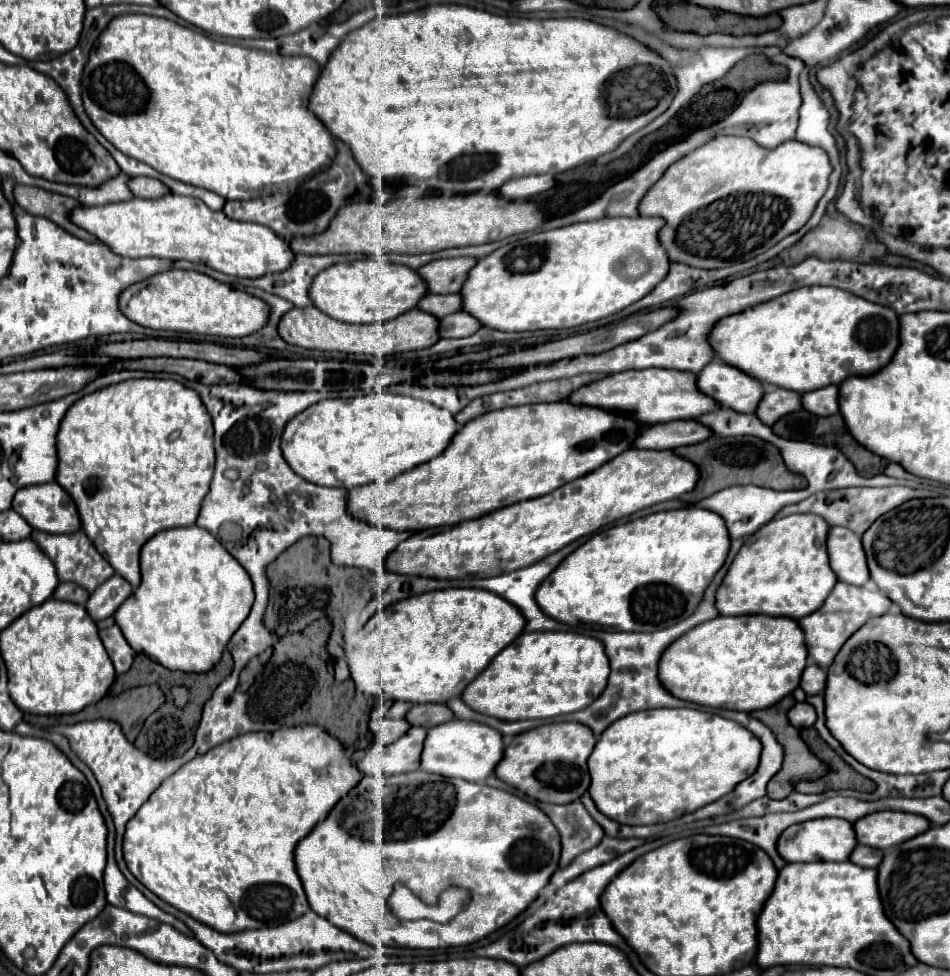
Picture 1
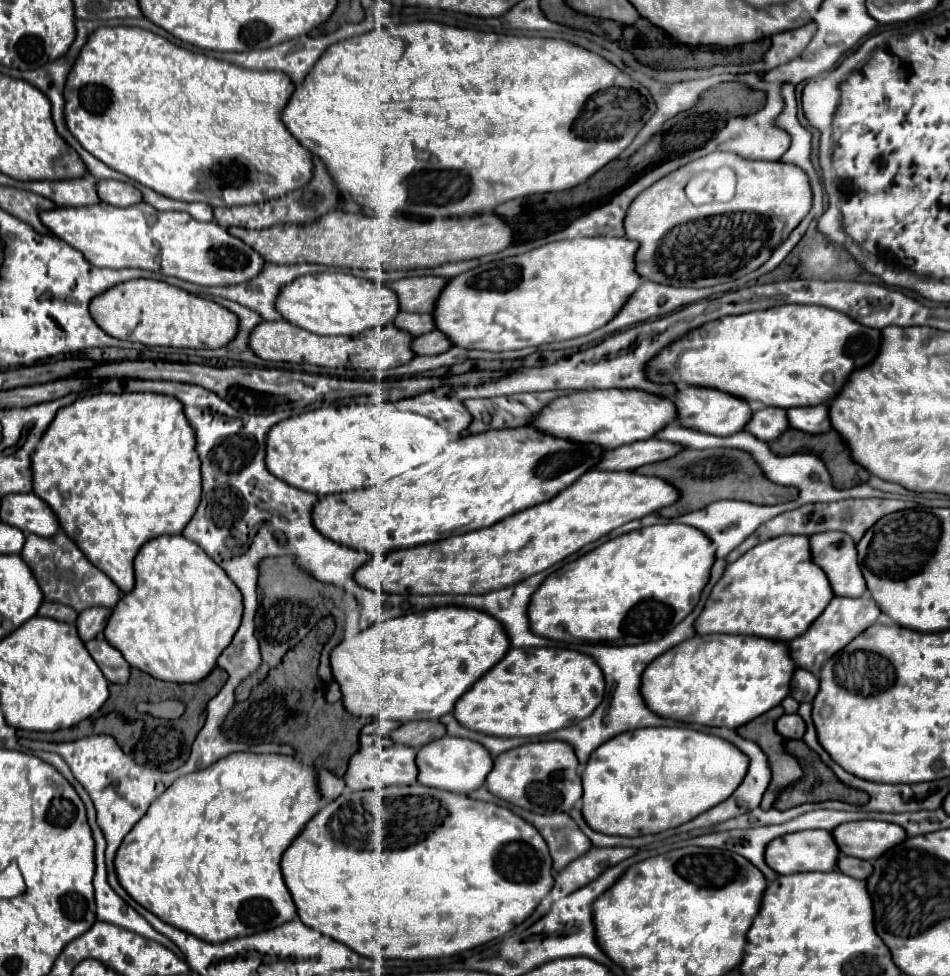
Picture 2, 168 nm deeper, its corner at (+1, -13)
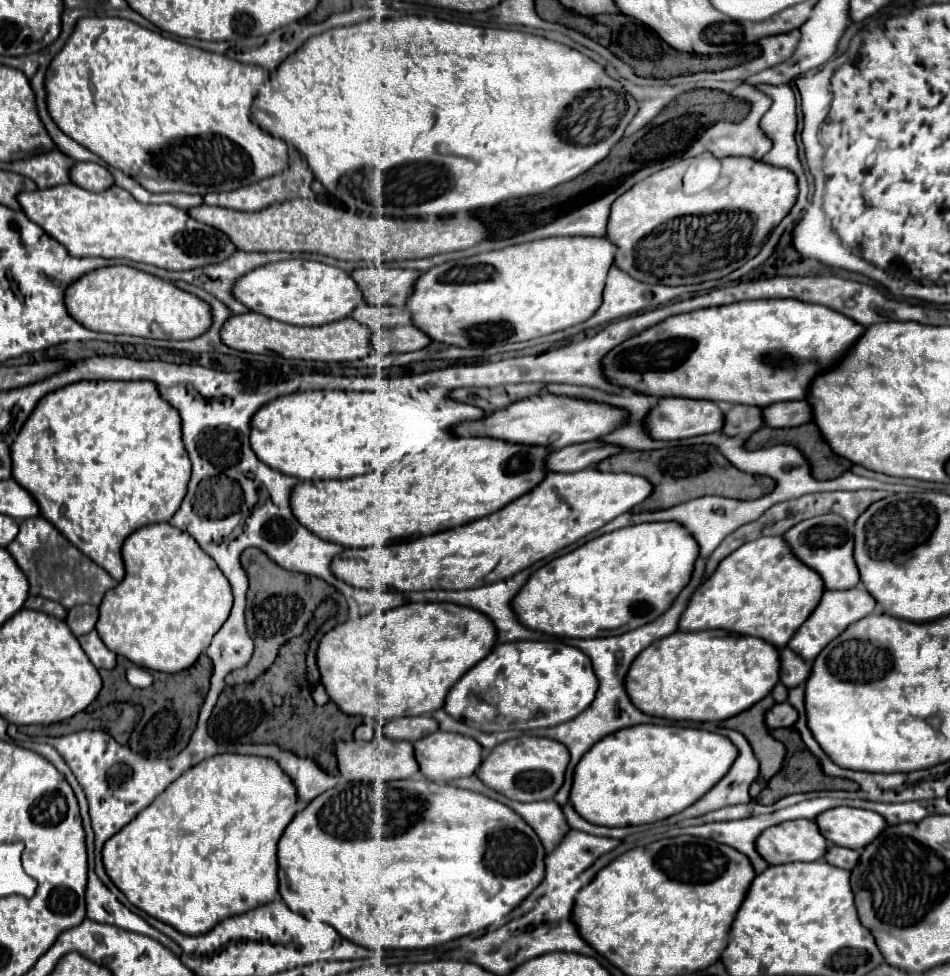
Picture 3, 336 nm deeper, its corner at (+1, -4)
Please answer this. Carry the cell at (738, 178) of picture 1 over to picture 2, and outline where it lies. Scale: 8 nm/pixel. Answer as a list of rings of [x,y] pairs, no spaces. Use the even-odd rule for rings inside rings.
[[[712,152],[646,188],[630,206],[624,228],[626,238],[640,242],[636,262],[642,278],[672,286],[706,288],[724,284],[760,268],[790,236],[812,208],[808,174],[794,164],[754,162],[732,152]],[[728,166],[738,176],[732,202],[694,206],[684,188],[702,170]]]

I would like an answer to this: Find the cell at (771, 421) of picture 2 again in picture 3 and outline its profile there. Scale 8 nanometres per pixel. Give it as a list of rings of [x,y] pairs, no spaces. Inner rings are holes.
[[[734,405],[724,413],[724,435],[740,435],[742,439],[750,437],[758,427],[762,427],[762,415],[760,407],[748,407],[748,405]]]

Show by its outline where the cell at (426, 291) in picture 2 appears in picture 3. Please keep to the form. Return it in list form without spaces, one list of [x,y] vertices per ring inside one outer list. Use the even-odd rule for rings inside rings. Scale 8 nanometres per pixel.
[[[364,267],[352,271],[352,279],[360,287],[360,293],[370,305],[376,307],[402,307],[418,275],[418,271],[386,267]]]

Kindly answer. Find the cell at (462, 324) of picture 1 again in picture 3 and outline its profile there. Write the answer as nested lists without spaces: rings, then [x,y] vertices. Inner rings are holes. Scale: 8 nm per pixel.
[[[414,325],[376,329],[372,335],[372,349],[376,353],[408,353],[424,349],[428,343],[430,343],[428,335],[424,335]]]

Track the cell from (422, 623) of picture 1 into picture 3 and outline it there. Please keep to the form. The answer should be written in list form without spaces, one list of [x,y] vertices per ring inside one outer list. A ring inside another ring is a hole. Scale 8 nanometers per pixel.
[[[406,603],[384,613],[368,613],[366,617],[348,619],[328,631],[316,649],[320,683],[328,697],[346,715],[362,715],[372,719],[396,719],[428,715],[444,705],[450,687],[476,663],[480,663],[496,643],[492,621],[468,607],[452,603]]]

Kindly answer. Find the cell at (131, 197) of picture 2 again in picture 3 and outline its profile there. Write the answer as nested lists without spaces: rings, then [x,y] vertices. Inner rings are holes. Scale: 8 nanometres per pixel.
[[[74,163],[70,181],[88,191],[104,191],[104,187],[108,189],[114,183],[108,169],[98,163]]]

